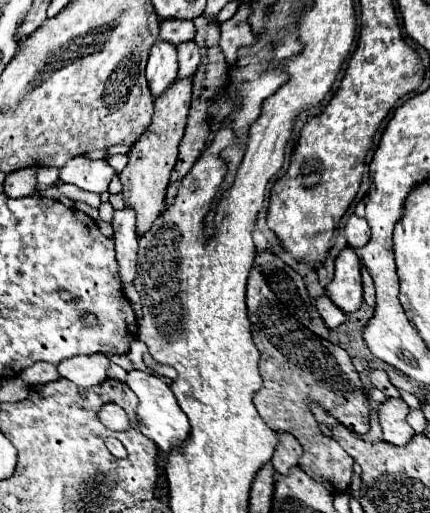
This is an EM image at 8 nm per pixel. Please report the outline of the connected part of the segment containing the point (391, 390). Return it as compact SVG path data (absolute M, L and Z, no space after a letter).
M371 371L371 383L373 383L373 387L377 387L377 389L381 389L387 397L399 397L399 391L397 391L397 387L389 381L389 377L387 377L387 373L385 371Z

